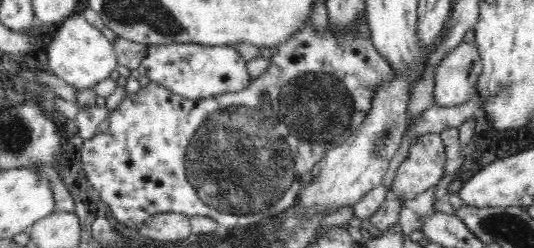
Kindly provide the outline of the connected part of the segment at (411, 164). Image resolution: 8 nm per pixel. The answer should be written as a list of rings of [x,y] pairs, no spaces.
[[[428,133],[410,146],[409,154],[398,167],[391,183],[392,198],[414,199],[435,188],[444,176],[446,146],[438,133]]]

